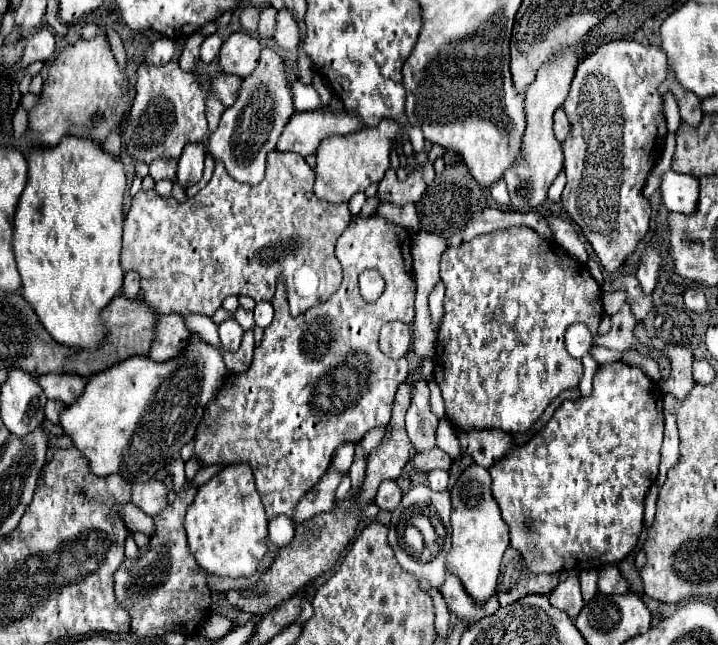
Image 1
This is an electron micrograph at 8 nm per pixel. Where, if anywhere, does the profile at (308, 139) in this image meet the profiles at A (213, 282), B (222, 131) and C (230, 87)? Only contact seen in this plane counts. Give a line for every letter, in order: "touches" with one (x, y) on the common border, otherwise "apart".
A: touches (290, 151)
B: touches (283, 129)
C: apart

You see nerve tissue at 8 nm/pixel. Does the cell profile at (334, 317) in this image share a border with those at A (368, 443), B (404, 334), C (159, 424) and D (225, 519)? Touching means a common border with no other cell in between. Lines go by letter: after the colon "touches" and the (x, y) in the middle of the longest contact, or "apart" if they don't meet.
A: touches (371, 430)
B: touches (379, 337)
C: touches (206, 406)
D: touches (255, 483)

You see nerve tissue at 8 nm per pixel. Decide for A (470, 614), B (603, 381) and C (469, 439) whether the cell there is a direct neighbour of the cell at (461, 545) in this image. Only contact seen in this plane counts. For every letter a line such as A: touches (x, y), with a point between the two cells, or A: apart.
A: touches (464, 588)
B: touches (499, 507)
C: touches (480, 465)

